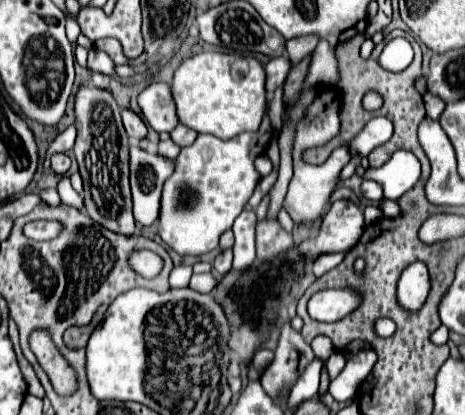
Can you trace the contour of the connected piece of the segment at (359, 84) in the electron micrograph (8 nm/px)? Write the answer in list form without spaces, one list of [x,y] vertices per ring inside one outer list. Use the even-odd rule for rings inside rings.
[[[392,30],[388,36],[384,36],[384,40],[380,44],[376,44],[376,48],[374,48],[374,52],[372,52],[372,56],[368,60],[360,58],[360,44],[362,44],[362,36],[354,36],[348,42],[342,42],[342,44],[336,46],[336,50],[338,50],[338,62],[340,62],[340,82],[338,82],[338,88],[342,90],[342,96],[340,96],[340,100],[342,100],[342,112],[340,112],[340,116],[342,116],[342,132],[336,138],[332,138],[330,142],[326,142],[326,144],[322,144],[318,148],[308,148],[304,152],[304,156],[302,156],[302,160],[308,162],[308,164],[322,164],[334,148],[338,148],[340,144],[352,140],[364,128],[364,118],[384,116],[384,118],[388,118],[394,124],[394,134],[388,140],[388,144],[382,144],[382,146],[378,146],[378,148],[374,148],[370,152],[370,156],[368,156],[370,164],[380,164],[380,158],[390,158],[396,150],[404,148],[404,150],[410,150],[410,152],[416,154],[416,158],[422,162],[422,178],[428,178],[428,174],[430,174],[430,162],[428,162],[428,158],[422,152],[422,146],[418,144],[418,124],[426,116],[426,110],[424,110],[422,96],[414,90],[414,80],[416,80],[416,76],[422,74],[422,70],[420,70],[420,64],[422,64],[420,44],[416,42],[416,38],[412,34],[408,34],[404,30]],[[398,36],[406,38],[412,44],[412,48],[414,48],[414,60],[402,72],[388,72],[388,70],[384,70],[378,64],[378,58],[380,58],[380,52],[384,50],[384,46],[390,40],[398,38]],[[368,90],[376,90],[384,98],[384,106],[378,112],[366,112],[362,108],[362,96]]]

